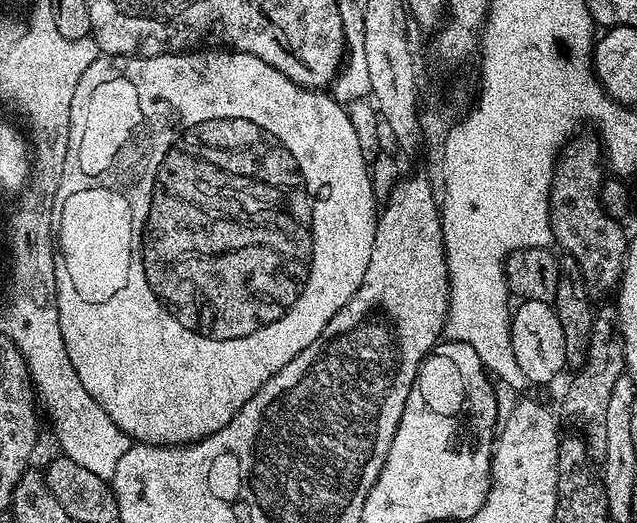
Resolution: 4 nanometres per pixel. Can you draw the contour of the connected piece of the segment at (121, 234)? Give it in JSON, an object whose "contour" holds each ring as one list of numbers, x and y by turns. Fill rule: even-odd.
{"contour":[[198,49,176,55,156,55,141,58,140,55,107,55,102,54,91,65,87,65,87,73,79,77,79,85,75,85,75,97,71,97,71,117,69,118,69,140,67,141,67,161,63,161,63,173,57,186,56,206,59,214,55,219,55,258,57,268,57,308,59,309,59,329,63,333,63,345,67,345,67,357,71,357,71,365,75,365,75,373,79,373,79,381,83,381,83,389,99,401,101,408,119,425,119,429,130,440,139,443,154,443,160,447,179,447,182,443,198,443,211,433,223,429,255,397,258,389,287,361,291,361,303,349,323,333,327,321,351,301,351,297,363,282,363,273,367,273,367,261,371,261,371,249,375,245,375,229,379,214,379,201,373,195,373,186,369,180,369,163,363,157,363,149,359,149,359,136,355,134,355,125,351,125,348,110,333,98,332,94,321,89,300,87,293,83,279,69,267,65,267,61,259,61,251,53,243,53,232,49]]}

